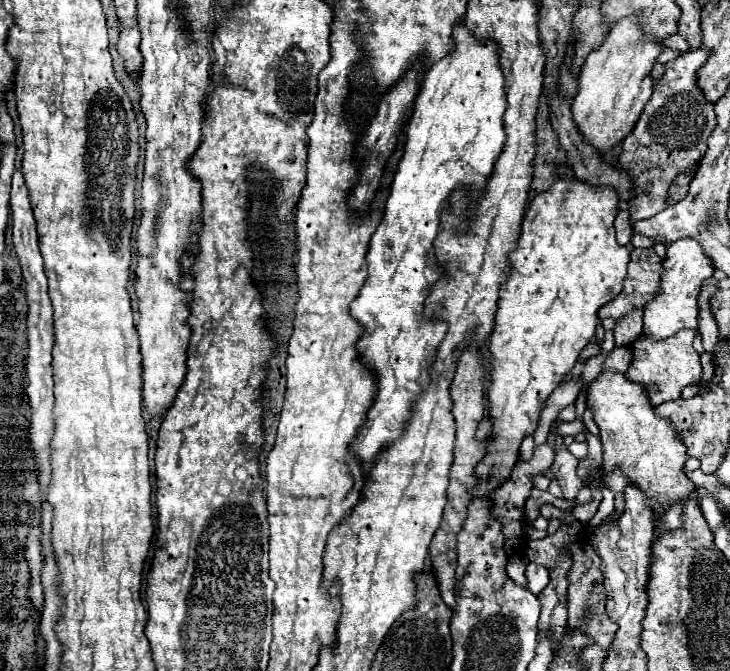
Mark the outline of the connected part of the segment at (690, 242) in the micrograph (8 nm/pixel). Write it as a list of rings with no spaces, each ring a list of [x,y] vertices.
[[[692,237],[678,239],[668,245],[666,261],[664,261],[664,277],[660,281],[660,295],[654,297],[644,309],[644,331],[656,339],[666,339],[684,327],[696,327],[698,317],[698,293],[702,283],[714,275],[714,263],[706,255],[704,247]]]

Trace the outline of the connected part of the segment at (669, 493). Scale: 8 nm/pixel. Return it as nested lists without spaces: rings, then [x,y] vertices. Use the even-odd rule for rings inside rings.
[[[602,371],[594,381],[584,385],[584,395],[586,395],[586,407],[594,413],[594,421],[600,427],[600,439],[602,439],[602,451],[604,451],[604,469],[612,471],[614,467],[620,467],[632,483],[636,483],[650,501],[650,507],[658,513],[658,509],[666,507],[660,503],[660,499],[668,499],[670,503],[676,503],[684,499],[686,495],[694,493],[694,483],[682,473],[684,471],[684,461],[686,461],[686,447],[682,441],[676,437],[676,431],[670,423],[670,419],[664,419],[656,415],[654,405],[648,399],[648,387],[642,383],[634,383],[626,379],[624,373],[618,371]]]

